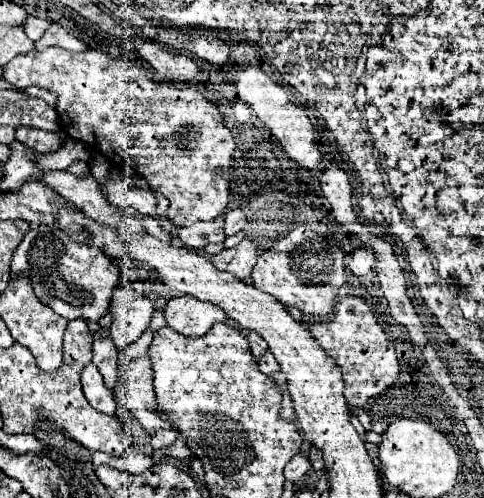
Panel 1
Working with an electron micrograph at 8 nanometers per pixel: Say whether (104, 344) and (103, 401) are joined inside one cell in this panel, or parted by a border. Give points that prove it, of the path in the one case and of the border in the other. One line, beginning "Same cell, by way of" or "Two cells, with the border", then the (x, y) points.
Two cells, with the border (92, 363), (99, 369), (99, 372), (103, 377), (104, 383), (106, 384), (106, 387), (109, 390), (113, 391)

